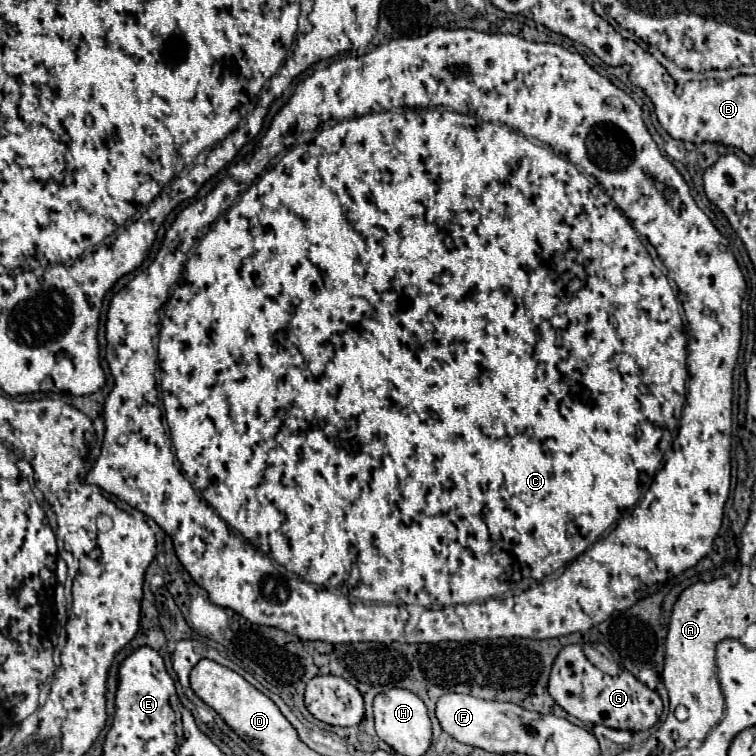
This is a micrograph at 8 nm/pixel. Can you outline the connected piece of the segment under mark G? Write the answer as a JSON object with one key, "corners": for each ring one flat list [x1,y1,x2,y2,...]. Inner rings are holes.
{"corners":[[568,644,556,656,548,678,548,692,558,706,584,724,604,724,618,730,648,730,662,714,662,698,656,690,650,690,626,668,620,674,610,676,598,670,584,654,584,644]]}

